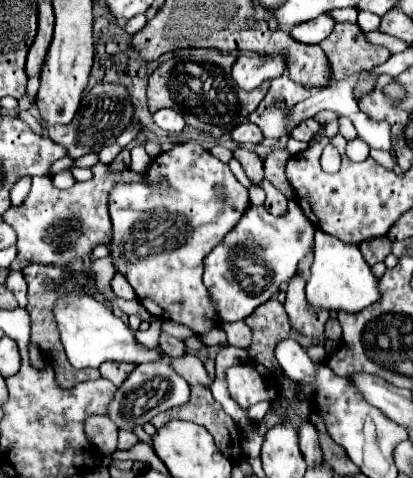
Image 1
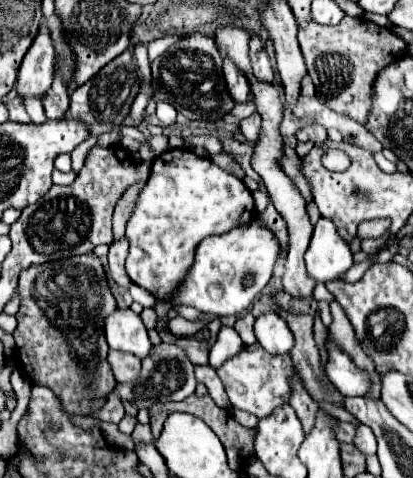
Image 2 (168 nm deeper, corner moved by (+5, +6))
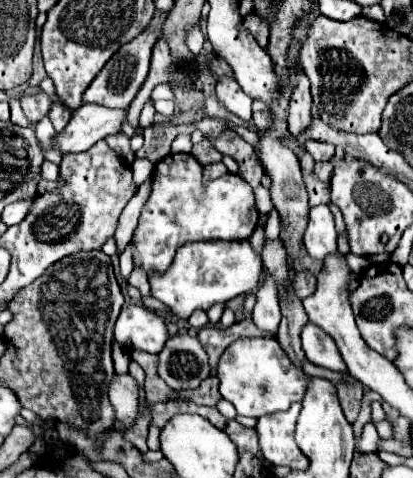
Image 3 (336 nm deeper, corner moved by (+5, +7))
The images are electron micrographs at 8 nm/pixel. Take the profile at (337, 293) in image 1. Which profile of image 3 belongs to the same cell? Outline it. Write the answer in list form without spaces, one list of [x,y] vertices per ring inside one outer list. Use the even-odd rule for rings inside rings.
[[[317,205],[309,209],[309,221],[307,221],[303,243],[307,253],[319,261],[323,261],[329,253],[337,251],[335,219],[327,205]]]

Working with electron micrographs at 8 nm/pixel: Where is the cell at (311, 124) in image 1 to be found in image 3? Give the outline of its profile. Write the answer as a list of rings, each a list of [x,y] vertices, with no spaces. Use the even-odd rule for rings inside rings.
[[[307,141],[305,143],[307,153],[315,159],[315,161],[331,161],[335,155],[335,147],[329,143],[321,143],[321,141]]]

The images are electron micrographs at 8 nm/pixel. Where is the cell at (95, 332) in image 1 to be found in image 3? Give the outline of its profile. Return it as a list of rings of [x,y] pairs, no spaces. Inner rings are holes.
[[[127,305],[115,323],[115,339],[127,349],[161,353],[167,341],[165,319],[143,305]]]

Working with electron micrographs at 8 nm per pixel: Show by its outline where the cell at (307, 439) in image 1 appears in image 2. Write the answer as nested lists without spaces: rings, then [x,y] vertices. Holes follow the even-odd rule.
[[[295,376],[295,380],[297,380],[297,386],[295,386],[295,394],[291,396],[289,404],[291,404],[291,408],[297,412],[301,424],[303,424],[303,432],[305,432],[305,436],[307,436],[307,434],[313,430],[313,426],[315,426],[315,414],[317,414],[319,406],[317,406],[317,402],[305,392],[305,388],[301,386],[301,380],[299,380],[297,376]]]

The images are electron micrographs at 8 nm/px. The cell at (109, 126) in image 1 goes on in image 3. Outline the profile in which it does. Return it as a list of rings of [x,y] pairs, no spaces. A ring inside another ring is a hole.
[[[149,27],[145,33],[141,33],[139,37],[135,37],[131,43],[125,43],[105,63],[105,67],[99,71],[99,75],[93,79],[93,83],[87,87],[87,91],[83,95],[83,103],[99,103],[99,105],[105,105],[105,107],[119,107],[119,109],[129,107],[129,103],[133,101],[133,97],[141,89],[143,81],[147,79],[151,49],[153,49],[153,45],[155,45],[155,41],[157,41],[159,35],[161,35],[161,29]]]

